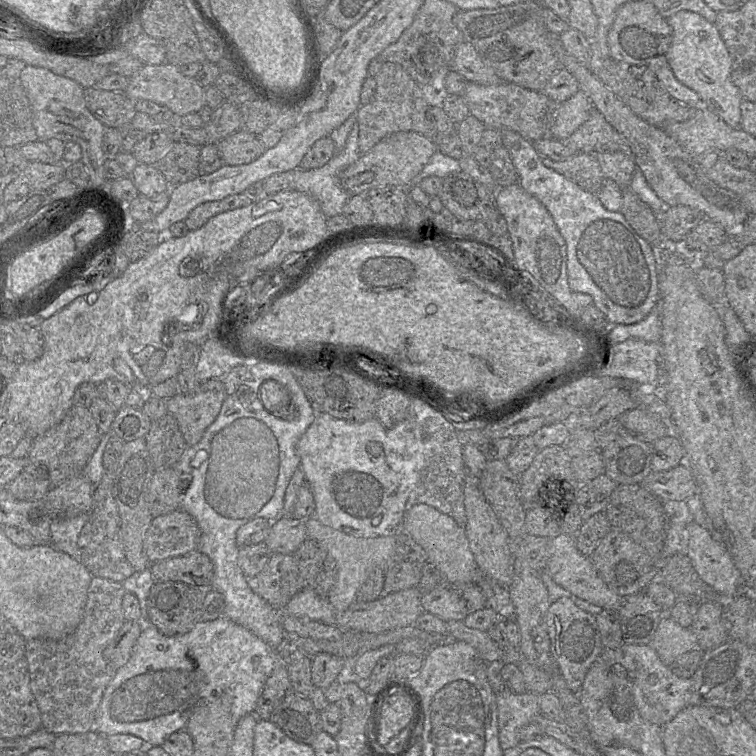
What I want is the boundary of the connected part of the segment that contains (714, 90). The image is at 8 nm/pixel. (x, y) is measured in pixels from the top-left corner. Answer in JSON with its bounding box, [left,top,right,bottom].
[666,10,743,128]

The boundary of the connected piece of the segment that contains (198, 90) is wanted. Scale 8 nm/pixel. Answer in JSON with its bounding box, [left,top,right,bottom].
[124,61,206,118]

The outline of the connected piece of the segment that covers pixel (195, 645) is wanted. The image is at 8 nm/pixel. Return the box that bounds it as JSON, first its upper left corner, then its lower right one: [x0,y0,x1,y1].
[93,616,280,746]

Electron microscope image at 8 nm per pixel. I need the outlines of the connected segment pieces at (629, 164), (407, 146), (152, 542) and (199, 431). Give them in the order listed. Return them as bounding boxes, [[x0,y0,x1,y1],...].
[[596,151,637,189],[340,131,437,197],[143,508,200,563],[166,379,226,446]]

